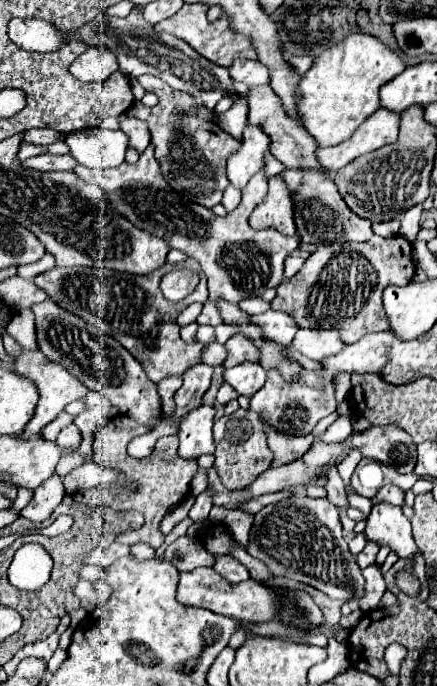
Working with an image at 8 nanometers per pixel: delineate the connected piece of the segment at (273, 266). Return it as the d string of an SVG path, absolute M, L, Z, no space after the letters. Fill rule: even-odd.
M149 146L137 164L123 162L117 168L103 170L97 182L105 194L109 204L123 214L131 224L151 232L153 236L163 238L171 248L193 256L203 266L205 276L209 278L209 300L203 306L203 312L197 318L197 324L217 326L221 322L219 310L215 306L217 298L223 298L231 304L261 296L267 288L277 288L283 282L283 262L285 258L299 248L299 240L295 236L283 236L273 228L267 230L253 230L247 224L249 214L253 208L263 200L267 194L267 176L265 168L261 168L249 184L241 190L241 204L229 212L225 218L215 216L211 210L191 204L179 198L175 190L167 186L161 176L159 162L153 156L153 146Z

